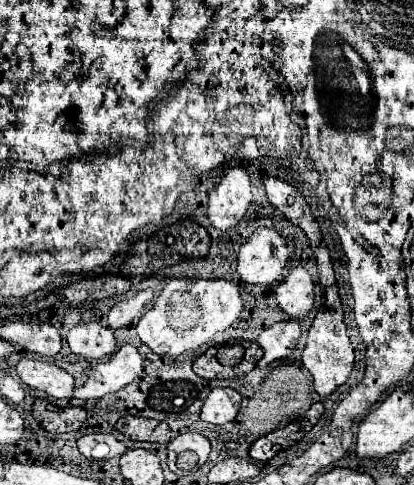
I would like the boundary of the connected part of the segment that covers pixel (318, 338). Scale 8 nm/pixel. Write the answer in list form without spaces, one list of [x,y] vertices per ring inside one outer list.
[[[330,284],[324,286],[324,310],[318,310],[308,330],[308,342],[302,352],[302,362],[312,374],[314,388],[320,396],[332,394],[348,380],[352,373],[352,366],[355,363],[354,348],[350,344],[350,336],[344,324],[344,308],[342,308],[340,294],[336,294],[336,286],[330,286]]]

